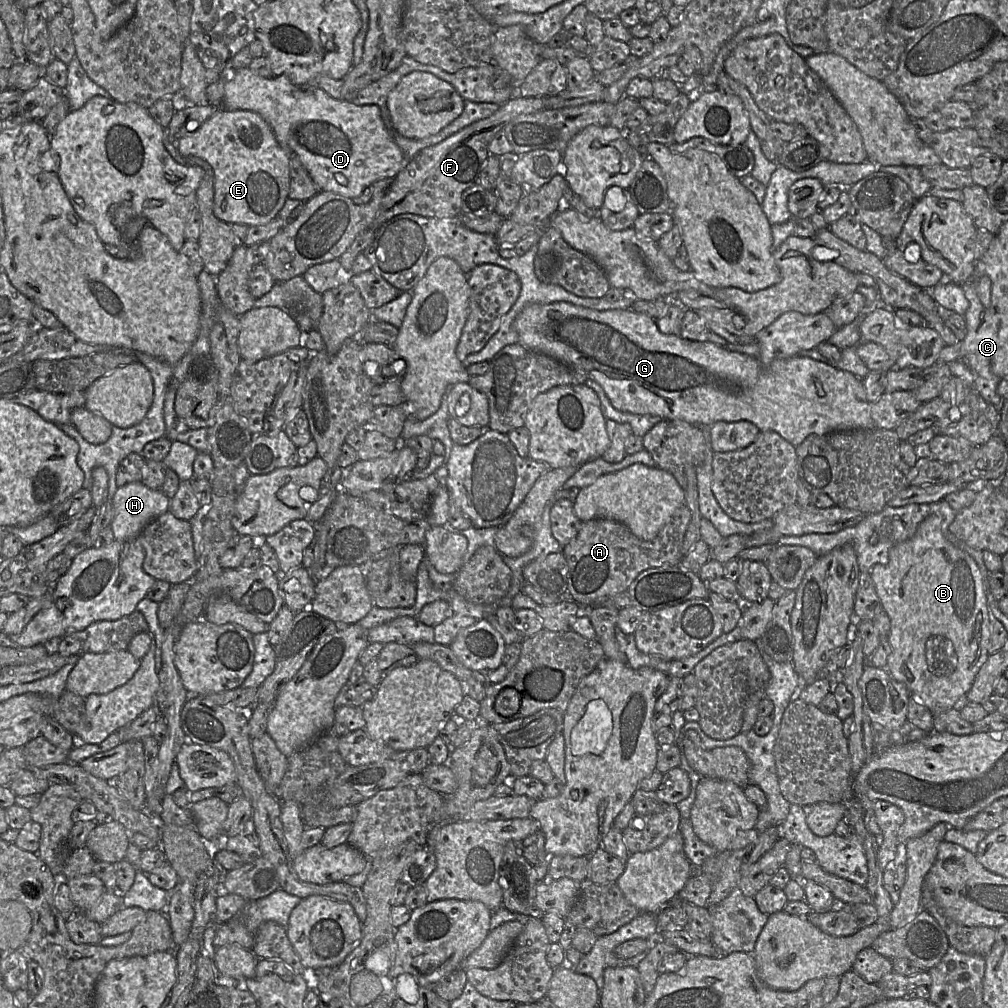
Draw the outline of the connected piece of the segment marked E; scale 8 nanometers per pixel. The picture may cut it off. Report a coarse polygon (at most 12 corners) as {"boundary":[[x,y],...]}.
{"boundary":[[217,108],[180,138],[213,212],[253,226],[288,199],[292,153],[259,114]]}

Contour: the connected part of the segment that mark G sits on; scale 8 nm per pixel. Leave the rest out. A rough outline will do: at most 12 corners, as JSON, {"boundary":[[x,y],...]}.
{"boundary":[[529,304],[518,344],[621,412],[745,420],[795,447],[876,428],[863,379]]}

